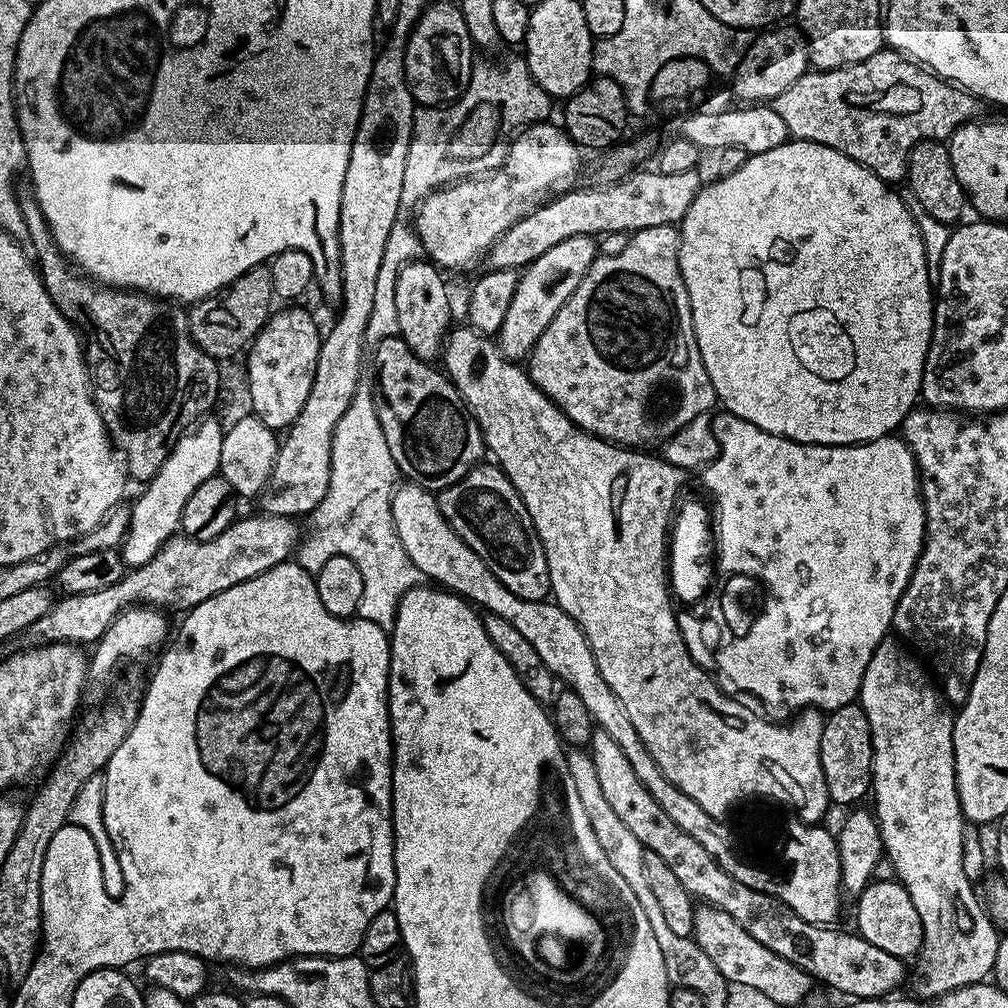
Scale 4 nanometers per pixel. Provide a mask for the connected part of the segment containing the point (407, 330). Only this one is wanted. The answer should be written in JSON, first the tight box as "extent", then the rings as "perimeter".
{"extent":[394,258,453,362],"perimeter":[[[421,258],[402,266],[402,270],[398,270],[398,282],[394,282],[398,335],[418,358],[429,362],[435,361],[435,356],[437,359],[443,353],[444,342],[453,323],[452,300],[448,297],[448,284],[443,275],[445,273],[437,265]]]}

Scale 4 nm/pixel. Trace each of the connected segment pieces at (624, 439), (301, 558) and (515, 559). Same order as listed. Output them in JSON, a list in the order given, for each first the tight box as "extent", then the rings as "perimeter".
[{"extent":[526,225,717,446],"perimeter":[[[673,225],[650,226],[641,232],[631,233],[626,246],[618,254],[597,255],[596,261],[592,263],[590,270],[582,278],[582,282],[578,282],[578,290],[574,290],[574,294],[570,294],[562,310],[554,314],[550,326],[546,326],[542,338],[538,338],[536,345],[532,348],[530,359],[526,364],[528,375],[549,400],[554,401],[583,432],[588,432],[591,436],[598,436],[601,440],[621,446],[648,446],[644,444],[652,444],[655,440],[657,442],[668,440],[675,432],[682,430],[682,426],[686,426],[694,418],[705,415],[711,404],[717,403],[716,391],[706,374],[702,354],[696,345],[688,291],[678,262],[679,242],[679,231]]]},{"extent":[294,383,421,630],"perimeter":[[[371,383],[356,387],[354,398],[337,422],[332,435],[332,473],[322,502],[306,517],[306,531],[294,553],[295,559],[313,574],[332,556],[345,556],[362,570],[362,602],[358,602],[359,619],[374,622],[391,630],[396,621],[400,599],[412,588],[421,587],[418,566],[410,562],[394,530],[392,493],[398,469],[386,446],[382,422],[378,422],[376,397]]]},{"extent":[438,462,552,600],"perimeter":[[[484,462],[471,468],[461,480],[454,482],[454,486],[445,488],[443,492],[439,493],[438,503],[442,514],[448,519],[453,530],[464,539],[466,546],[470,546],[470,550],[474,550],[474,554],[478,554],[478,558],[482,558],[482,562],[486,562],[486,566],[490,566],[494,575],[515,596],[521,596],[527,600],[542,600],[549,595],[552,583],[544,547],[518,490],[508,480],[508,475],[501,472],[499,467]]]}]

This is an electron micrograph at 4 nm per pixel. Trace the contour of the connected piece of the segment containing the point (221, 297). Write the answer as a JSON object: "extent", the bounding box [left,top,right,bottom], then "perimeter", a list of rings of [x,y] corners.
{"extent":[187,264,274,362],"perimeter":[[[259,264],[257,268],[246,270],[234,282],[225,288],[218,289],[214,294],[195,301],[187,309],[190,322],[190,334],[194,342],[206,354],[210,354],[217,362],[225,362],[231,356],[236,356],[245,351],[256,339],[258,333],[264,330],[264,323],[273,315],[274,297],[270,270],[267,264]]]}

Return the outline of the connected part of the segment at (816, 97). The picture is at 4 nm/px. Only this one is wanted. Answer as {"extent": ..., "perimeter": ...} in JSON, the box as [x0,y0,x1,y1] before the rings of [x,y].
{"extent":[770,50,977,182],"perimeter":[[[881,50],[862,62],[842,66],[834,70],[809,70],[778,94],[770,102],[770,107],[786,122],[789,137],[809,140],[822,146],[830,146],[846,158],[868,168],[885,182],[903,181],[908,174],[908,156],[912,147],[924,140],[946,142],[963,124],[977,119],[977,97],[964,88],[940,79],[935,72],[919,65],[914,60],[891,50]]]}

